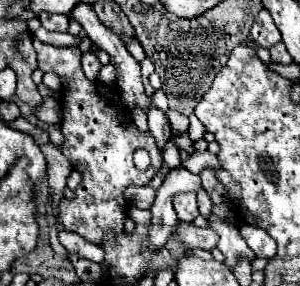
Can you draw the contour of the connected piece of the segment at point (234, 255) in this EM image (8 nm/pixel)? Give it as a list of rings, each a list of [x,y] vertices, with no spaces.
[[[215,214],[207,216],[207,220],[209,220],[209,228],[213,228],[213,230],[221,236],[217,248],[223,252],[225,264],[227,264],[229,268],[233,268],[235,262],[237,262],[239,258],[243,258],[243,256],[247,256],[249,260],[255,258],[255,256],[251,254],[247,242],[243,240],[243,236],[241,236],[241,232],[239,232],[237,226],[233,226],[231,222],[227,222],[225,218],[217,218]]]

